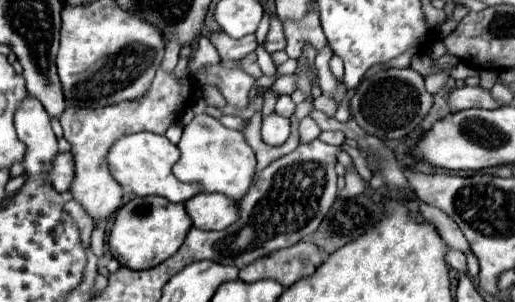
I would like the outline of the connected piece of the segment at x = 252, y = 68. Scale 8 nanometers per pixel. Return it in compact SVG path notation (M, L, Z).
M252 52L248 58L240 60L240 64L242 64L244 72L248 72L250 76L254 76L256 80L262 78L262 70L260 70L260 66L258 66L258 62L256 62L256 54L254 54L254 52Z

